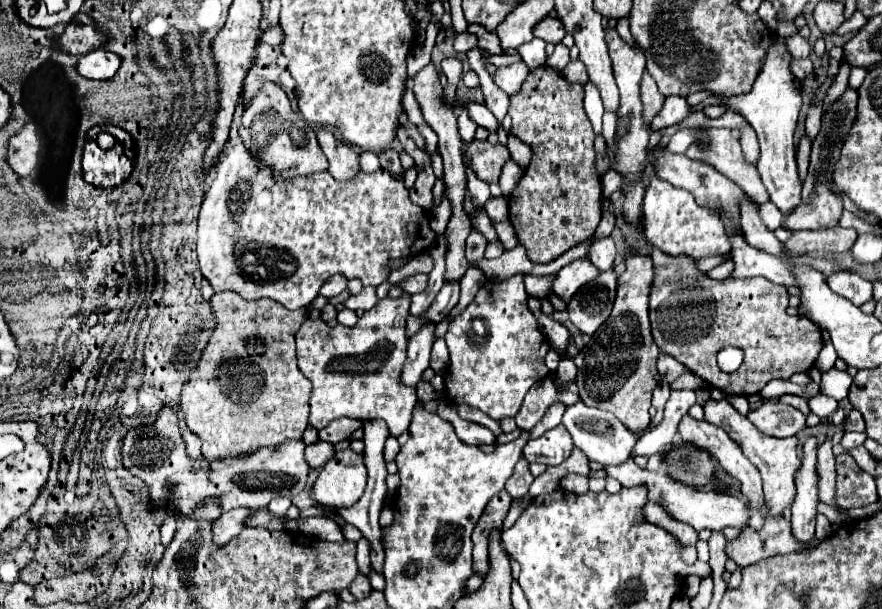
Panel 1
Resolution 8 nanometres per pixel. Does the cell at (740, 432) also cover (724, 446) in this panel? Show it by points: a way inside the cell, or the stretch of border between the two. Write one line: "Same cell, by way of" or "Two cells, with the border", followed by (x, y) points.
Two cells, with the border (705, 420), (708, 423), (712, 423), (713, 426), (724, 429), (740, 445), (743, 454), (752, 462), (752, 465), (758, 469), (763, 483), (764, 505)

